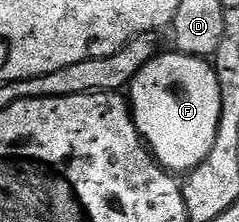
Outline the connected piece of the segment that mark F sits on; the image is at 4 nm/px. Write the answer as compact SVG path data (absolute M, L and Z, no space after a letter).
M176 52L158 53L127 88L133 123L158 164L181 176L203 162L215 142L221 115L216 69L206 59Z

